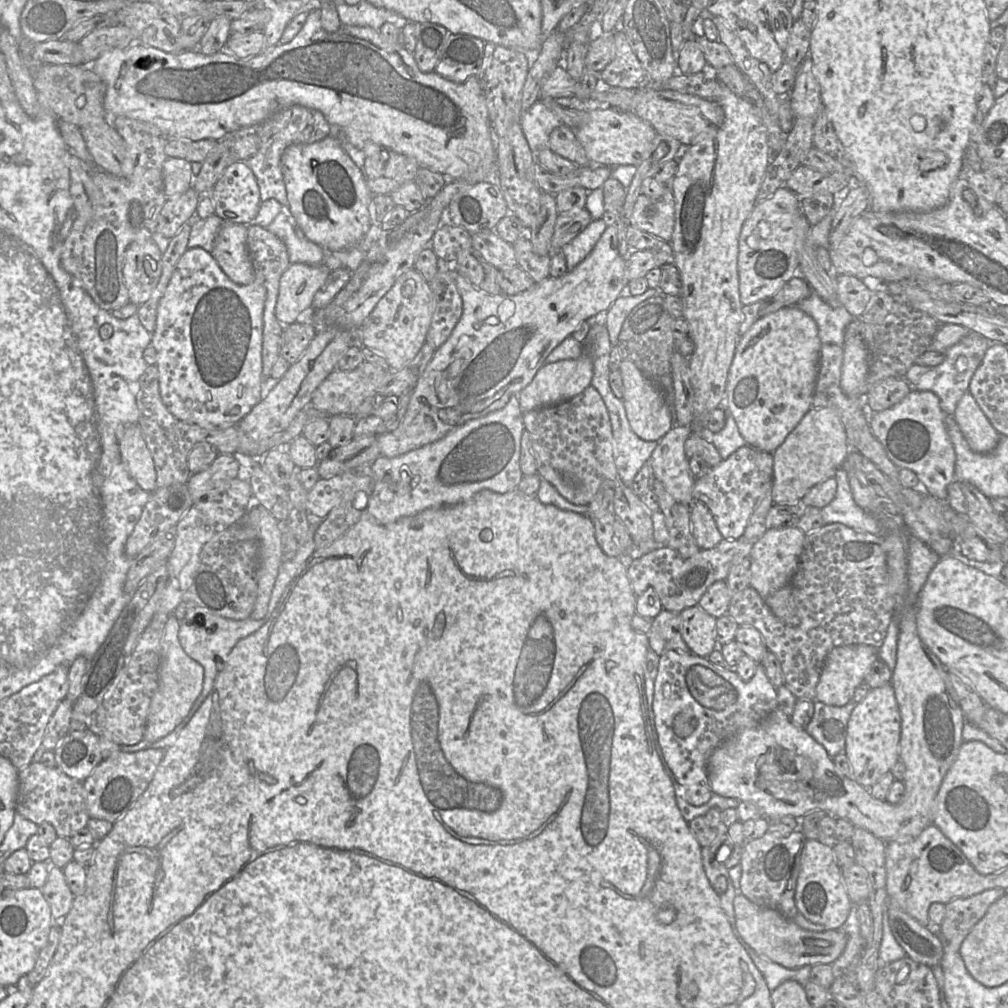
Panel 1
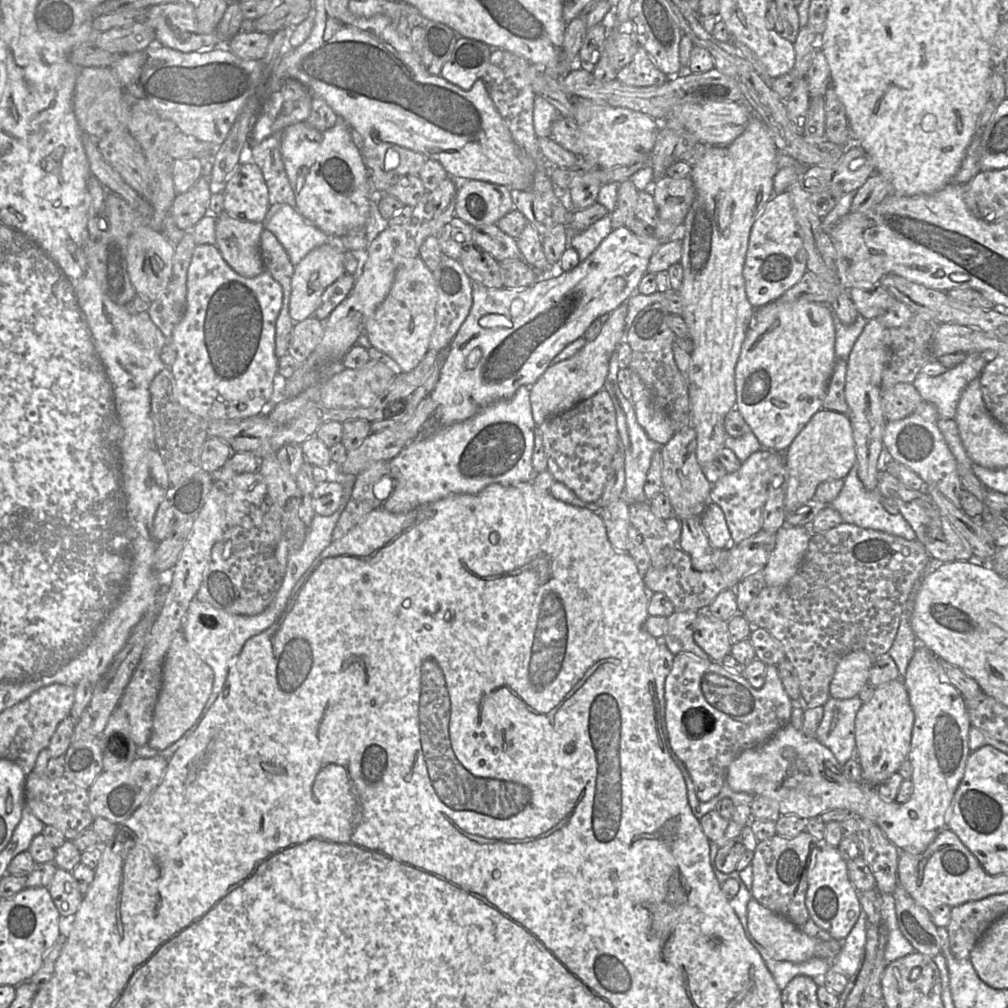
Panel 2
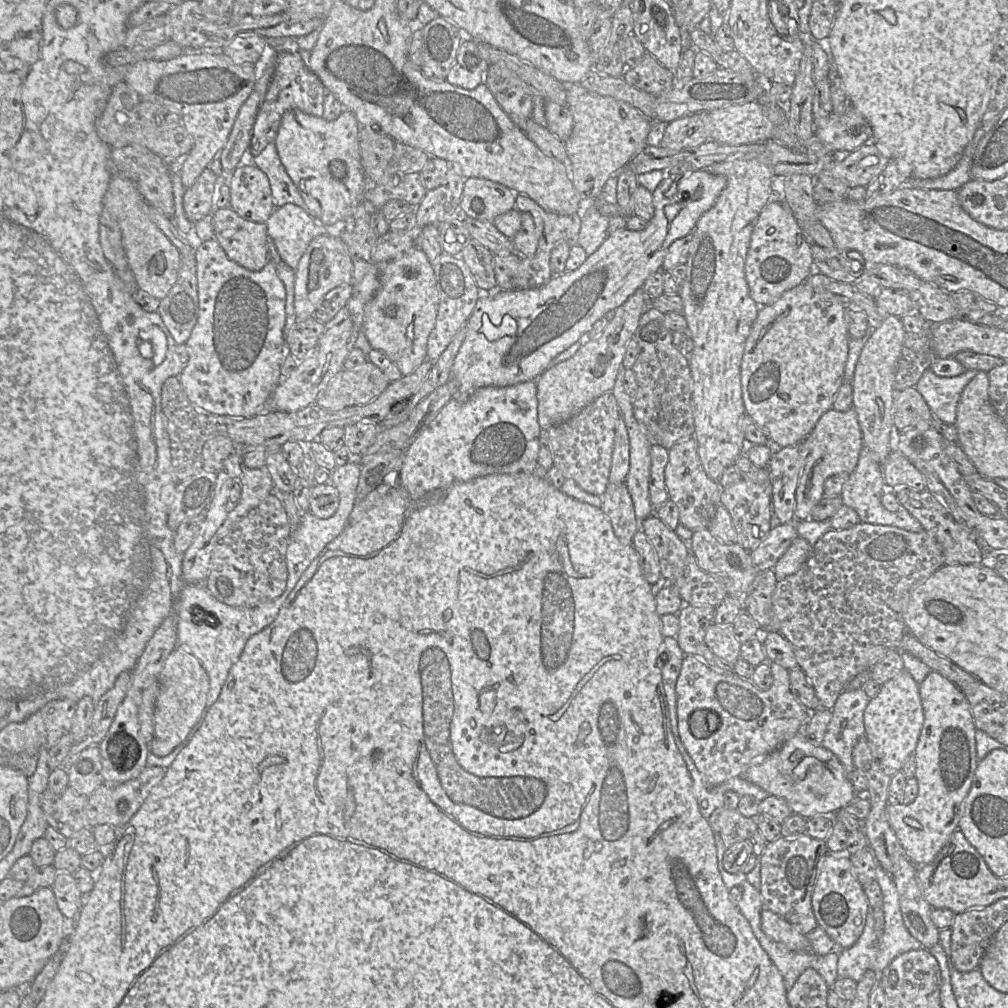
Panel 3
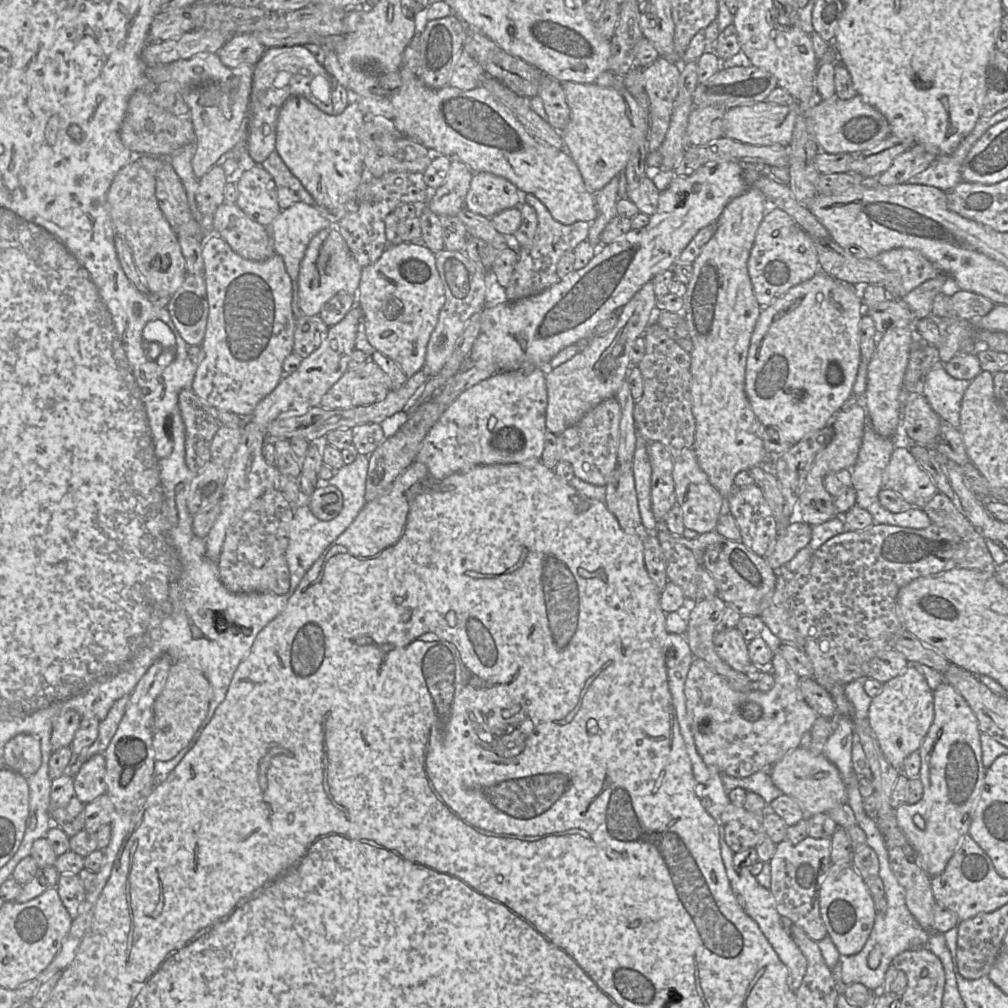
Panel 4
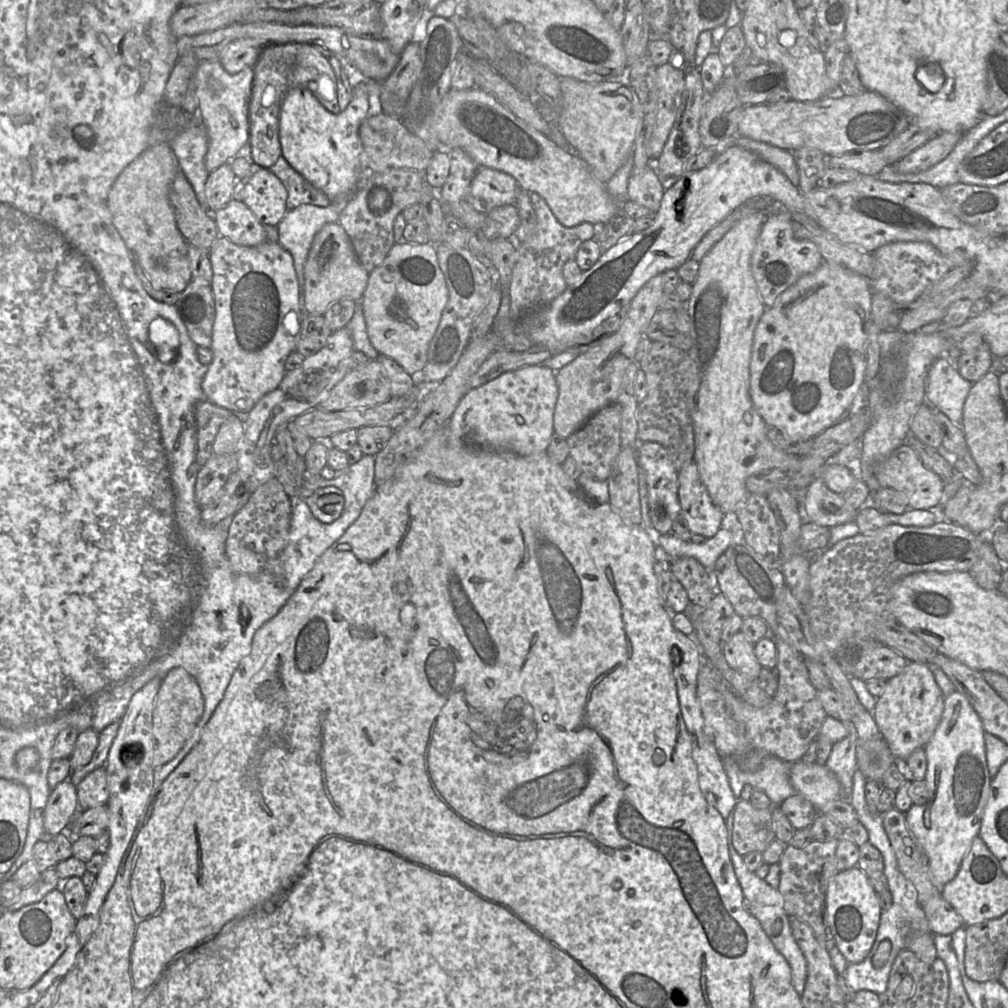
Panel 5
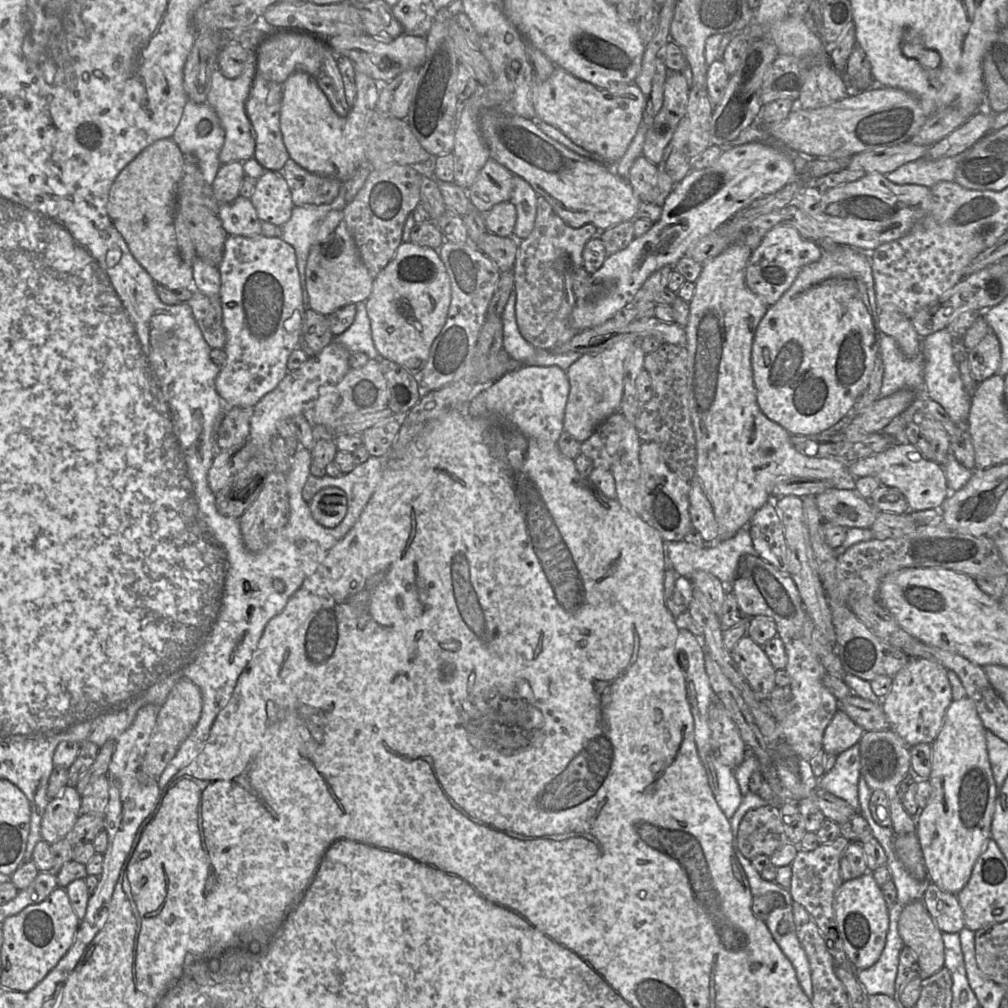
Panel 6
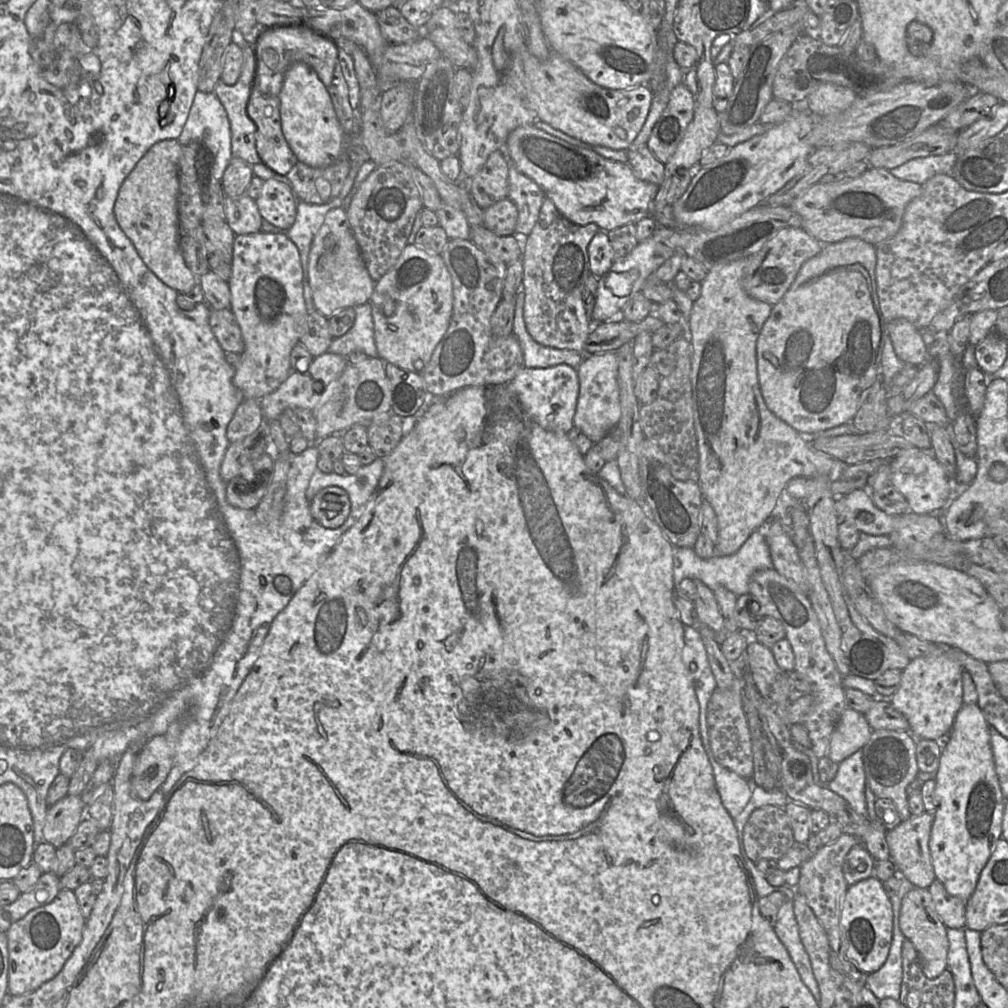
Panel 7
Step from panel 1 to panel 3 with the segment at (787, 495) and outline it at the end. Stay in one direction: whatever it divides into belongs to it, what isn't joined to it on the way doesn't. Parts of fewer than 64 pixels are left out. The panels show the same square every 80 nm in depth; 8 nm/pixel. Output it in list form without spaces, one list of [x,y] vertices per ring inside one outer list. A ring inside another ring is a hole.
[[[852,407],[845,412],[830,409],[821,416],[812,432],[799,443],[804,468],[796,490],[796,517],[810,519],[813,508],[823,499],[825,480],[835,474],[851,474],[857,466],[862,447],[862,433],[857,413]]]

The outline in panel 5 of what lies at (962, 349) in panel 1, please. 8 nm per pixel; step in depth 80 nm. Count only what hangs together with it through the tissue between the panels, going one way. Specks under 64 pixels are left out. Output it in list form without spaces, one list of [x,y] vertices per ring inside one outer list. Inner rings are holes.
[[[944,357],[931,365],[926,379],[926,401],[961,427],[963,407],[972,383],[963,378]]]

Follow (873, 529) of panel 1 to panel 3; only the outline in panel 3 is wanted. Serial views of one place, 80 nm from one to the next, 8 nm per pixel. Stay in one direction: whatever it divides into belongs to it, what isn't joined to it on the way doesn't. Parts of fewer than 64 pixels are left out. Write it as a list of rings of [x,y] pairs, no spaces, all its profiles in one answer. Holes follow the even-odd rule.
[[[862,447],[857,466],[849,475],[841,492],[843,506],[854,509],[862,523],[894,526],[915,533],[923,531],[921,523],[906,509],[901,508],[897,512],[890,512],[883,506],[881,497],[885,489],[883,465],[873,458],[873,454],[867,448]]]

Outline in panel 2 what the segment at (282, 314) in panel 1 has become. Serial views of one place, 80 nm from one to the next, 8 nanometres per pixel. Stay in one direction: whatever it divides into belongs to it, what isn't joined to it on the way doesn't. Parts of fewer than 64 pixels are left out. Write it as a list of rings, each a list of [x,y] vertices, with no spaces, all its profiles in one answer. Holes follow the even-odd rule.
[[[324,244],[310,251],[294,266],[289,299],[289,315],[294,323],[313,316],[325,289],[346,273],[344,266],[345,252],[345,249]]]

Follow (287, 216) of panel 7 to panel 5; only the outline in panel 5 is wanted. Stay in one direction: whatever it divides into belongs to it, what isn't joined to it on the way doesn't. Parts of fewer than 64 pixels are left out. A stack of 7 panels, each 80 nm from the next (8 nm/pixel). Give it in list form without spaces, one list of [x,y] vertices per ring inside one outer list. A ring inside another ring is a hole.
[[[256,168],[245,180],[243,202],[263,225],[277,226],[288,211],[288,193],[268,168]]]

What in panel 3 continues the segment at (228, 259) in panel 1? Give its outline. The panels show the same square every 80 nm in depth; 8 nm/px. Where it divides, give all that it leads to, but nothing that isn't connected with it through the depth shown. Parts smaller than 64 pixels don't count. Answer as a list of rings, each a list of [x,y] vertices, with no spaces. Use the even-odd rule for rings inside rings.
[[[230,207],[212,212],[214,239],[227,256],[250,271],[260,271],[269,262],[265,223],[256,223],[240,217]]]

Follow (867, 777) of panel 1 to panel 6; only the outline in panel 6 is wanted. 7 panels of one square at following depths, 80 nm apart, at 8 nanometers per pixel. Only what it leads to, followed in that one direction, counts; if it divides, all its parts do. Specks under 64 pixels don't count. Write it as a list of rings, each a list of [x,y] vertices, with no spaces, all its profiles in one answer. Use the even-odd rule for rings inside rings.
[[[910,658],[908,664],[894,677],[890,691],[881,705],[890,723],[890,729],[912,747],[932,743],[940,733],[946,712],[953,701],[948,670],[940,663],[923,658]]]

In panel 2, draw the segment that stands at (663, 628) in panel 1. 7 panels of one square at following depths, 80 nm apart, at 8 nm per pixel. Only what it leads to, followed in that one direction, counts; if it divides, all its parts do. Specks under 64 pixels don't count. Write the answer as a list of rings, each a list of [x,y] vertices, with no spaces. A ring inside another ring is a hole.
[[[674,611],[667,617],[667,631],[659,642],[663,642],[673,654],[694,655],[704,661],[713,661],[696,644],[693,638],[694,622],[700,611]]]

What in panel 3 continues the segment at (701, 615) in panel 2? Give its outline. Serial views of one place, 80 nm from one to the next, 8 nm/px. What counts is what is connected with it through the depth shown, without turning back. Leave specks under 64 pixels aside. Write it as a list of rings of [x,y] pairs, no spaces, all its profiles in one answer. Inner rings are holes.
[[[711,624],[705,634],[705,643],[718,658],[733,665],[740,658],[741,643],[732,624]]]

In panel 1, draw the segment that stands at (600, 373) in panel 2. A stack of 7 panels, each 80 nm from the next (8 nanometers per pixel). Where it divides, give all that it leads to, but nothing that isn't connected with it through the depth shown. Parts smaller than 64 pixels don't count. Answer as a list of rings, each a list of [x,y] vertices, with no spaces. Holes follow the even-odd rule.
[[[586,353],[577,359],[545,363],[533,380],[518,393],[520,406],[526,412],[570,400],[591,386],[592,377],[593,361]]]

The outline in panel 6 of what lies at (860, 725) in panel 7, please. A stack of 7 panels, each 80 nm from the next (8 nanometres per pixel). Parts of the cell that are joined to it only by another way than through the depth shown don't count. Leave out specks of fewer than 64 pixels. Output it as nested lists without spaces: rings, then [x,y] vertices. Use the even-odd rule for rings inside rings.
[[[839,710],[825,729],[823,751],[837,756],[858,744],[864,732],[845,712]]]

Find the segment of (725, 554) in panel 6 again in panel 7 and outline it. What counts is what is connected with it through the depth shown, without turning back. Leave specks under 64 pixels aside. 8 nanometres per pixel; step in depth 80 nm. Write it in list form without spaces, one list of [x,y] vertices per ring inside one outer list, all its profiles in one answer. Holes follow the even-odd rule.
[[[754,531],[740,549],[731,555],[715,555],[712,558],[703,559],[692,548],[674,547],[673,556],[676,577],[700,580],[711,590],[716,589],[718,586],[723,586],[736,596],[749,593],[749,581],[756,571],[773,568],[769,547],[760,531]]]

